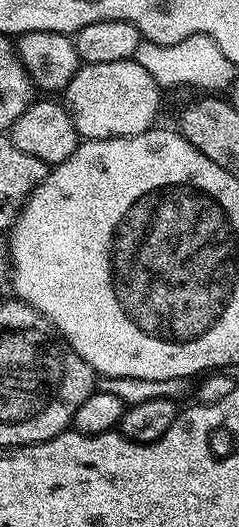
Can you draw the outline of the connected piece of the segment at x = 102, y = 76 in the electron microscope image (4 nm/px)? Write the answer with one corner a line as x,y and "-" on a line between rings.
134,58
83,64
65,90
65,107
83,140
106,142
111,136
136,136
152,127
159,112
159,95
158,82

